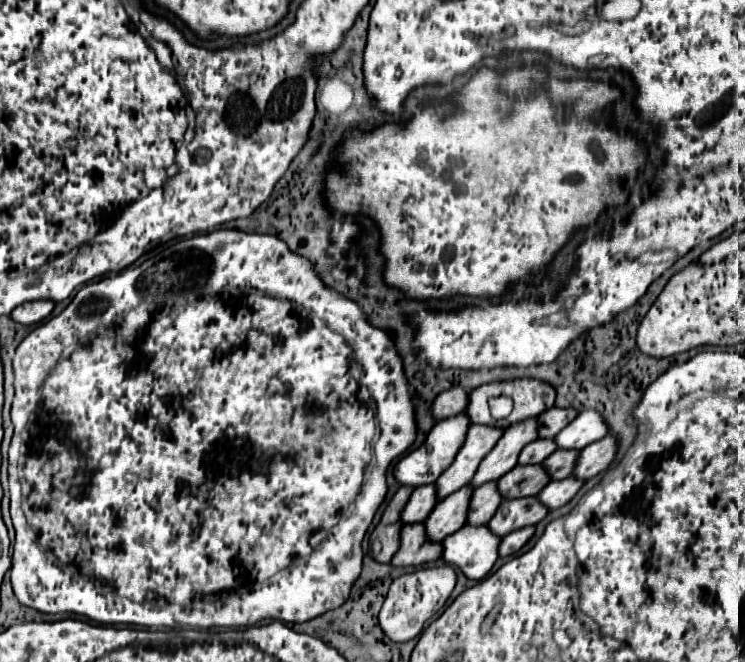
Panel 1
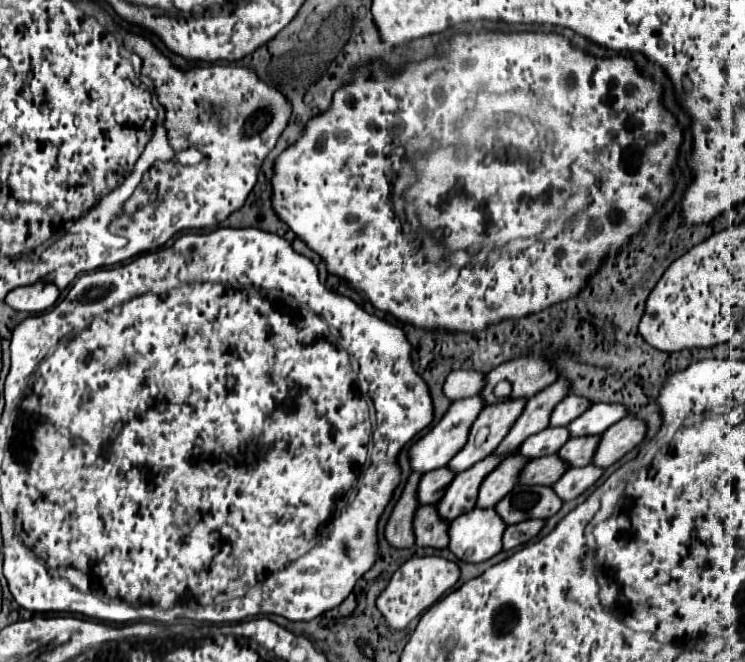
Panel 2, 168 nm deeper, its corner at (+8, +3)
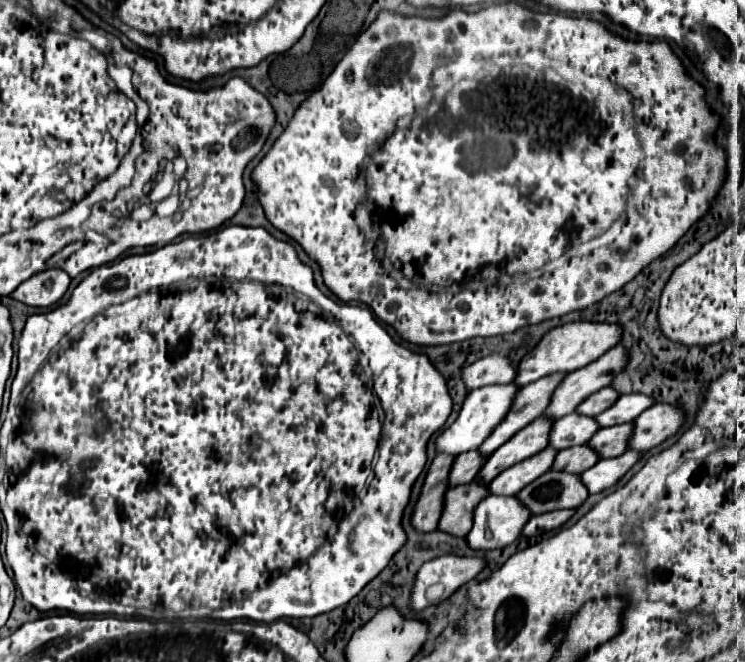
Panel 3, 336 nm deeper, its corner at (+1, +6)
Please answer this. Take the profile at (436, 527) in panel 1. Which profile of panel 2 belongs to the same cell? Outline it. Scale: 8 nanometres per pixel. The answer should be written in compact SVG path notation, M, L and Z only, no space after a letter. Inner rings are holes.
M484 458L476 466L456 476L436 506L438 516L444 522L452 522L454 518L470 512L476 504L480 482L486 478L486 474L490 474L496 468L496 464L496 458Z

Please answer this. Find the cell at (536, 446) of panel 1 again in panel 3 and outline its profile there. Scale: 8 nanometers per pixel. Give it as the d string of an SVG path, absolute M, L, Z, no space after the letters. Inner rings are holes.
M571 413L553 423L549 445L559 451L575 445L585 445L595 435L595 431L599 431L599 423L593 417Z

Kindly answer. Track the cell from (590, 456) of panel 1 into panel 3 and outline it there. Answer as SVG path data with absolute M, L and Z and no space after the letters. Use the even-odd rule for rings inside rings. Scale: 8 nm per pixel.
M655 403L635 419L635 435L631 437L629 449L647 451L673 437L685 421L679 407L667 403Z

